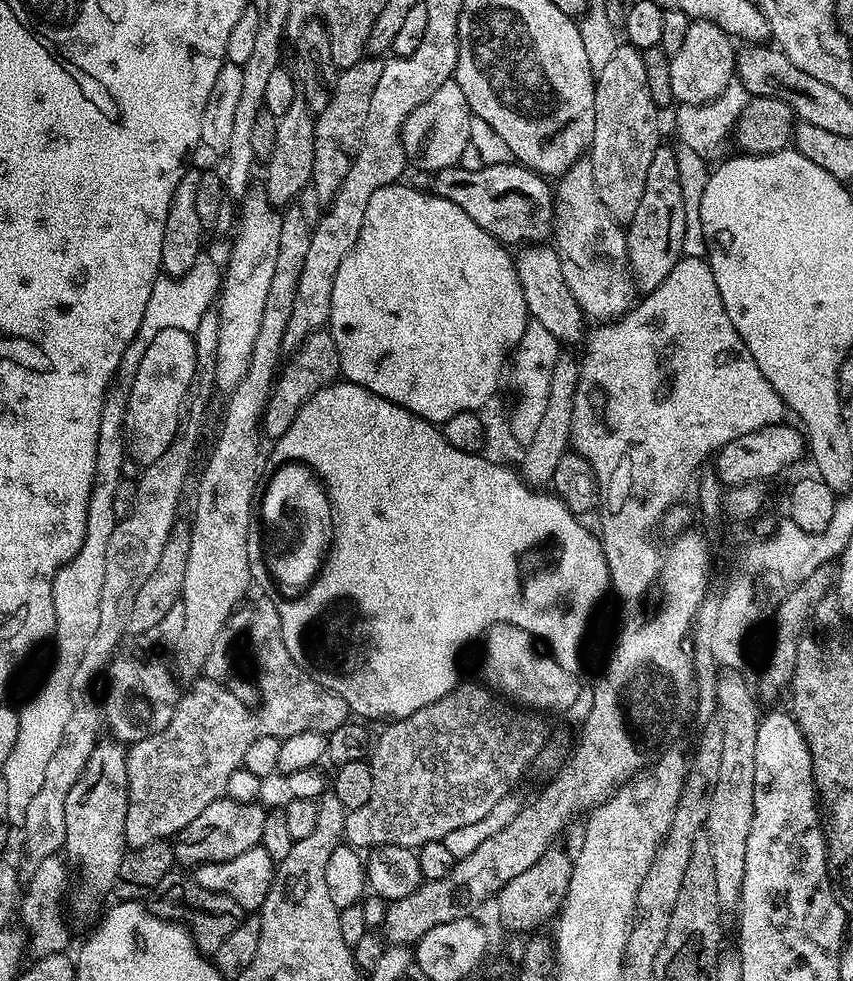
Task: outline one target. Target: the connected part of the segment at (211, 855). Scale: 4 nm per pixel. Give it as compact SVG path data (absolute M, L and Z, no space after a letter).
M227 798L210 802L190 826L186 826L174 837L176 864L209 864L210 862L226 862L230 858L238 858L238 854L257 847L262 838L262 825L266 823L266 808L263 803L243 804Z

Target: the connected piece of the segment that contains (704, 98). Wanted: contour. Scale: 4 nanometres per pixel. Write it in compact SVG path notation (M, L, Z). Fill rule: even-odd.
M692 20L690 30L686 30L686 38L678 54L670 57L670 87L674 89L673 101L681 104L705 104L728 84L733 83L736 74L736 54L733 37L727 36L720 27L709 20Z

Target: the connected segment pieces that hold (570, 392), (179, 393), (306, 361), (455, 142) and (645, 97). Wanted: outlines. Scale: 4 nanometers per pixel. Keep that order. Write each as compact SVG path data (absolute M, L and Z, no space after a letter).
M562 350L556 362L554 362L554 369L551 371L550 378L550 399L546 404L546 411L542 416L541 425L538 426L537 433L534 434L534 439L530 444L525 445L523 449L523 456L520 464L518 463L518 470L525 481L531 484L551 483L555 467L558 466L558 461L564 456L569 449L571 443L570 422L573 420L573 398L576 393L576 383L580 377L580 364L577 357L572 356L571 351Z
M162 330L146 346L138 374L134 374L132 389L124 415L126 452L137 465L147 466L158 459L170 446L179 426L179 411L190 390L195 372L195 342L186 330Z
M327 330L313 332L293 356L296 357L293 358L292 365L288 369L285 367L282 375L275 381L260 418L263 435L267 439L269 436L269 441L272 442L280 440L282 434L286 434L286 430L290 430L298 410L302 410L306 401L314 398L314 394L318 394L318 390L337 383L338 377L341 375L338 346L334 346L334 338Z
M455 79L442 82L422 106L415 108L406 118L406 122L400 131L400 144L404 147L404 158L409 165L417 164L427 174L435 174L447 168L457 167L462 158L463 150L472 142L470 138L470 118L472 107L466 102L466 94L462 94L462 86L458 86Z
M620 44L606 67L596 77L594 134L588 159L594 170L599 197L605 203L606 210L621 224L628 224L638 210L651 159L660 147L660 114L650 96L641 51L631 44Z

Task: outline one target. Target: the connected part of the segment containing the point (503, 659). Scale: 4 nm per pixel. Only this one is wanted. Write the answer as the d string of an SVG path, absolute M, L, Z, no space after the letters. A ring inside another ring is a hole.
M495 624L484 633L483 644L485 680L483 683L493 693L509 701L519 702L540 714L545 714L544 712L564 714L581 696L582 688L576 681L577 677L564 669L547 651L539 652L536 649L537 641L526 630L513 624Z

